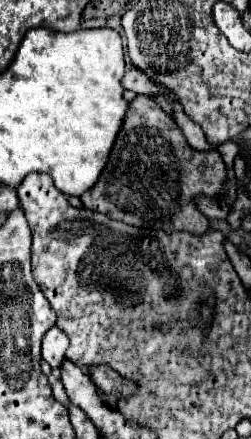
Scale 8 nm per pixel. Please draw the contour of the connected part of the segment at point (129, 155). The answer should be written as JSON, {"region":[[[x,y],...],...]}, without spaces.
{"region":[[[136,96],[130,102],[124,126],[112,148],[110,160],[92,190],[80,196],[84,208],[108,214],[114,220],[148,230],[186,230],[206,234],[210,218],[192,202],[198,196],[220,198],[226,182],[226,164],[220,152],[196,152],[186,142],[180,126],[154,98]]]}

